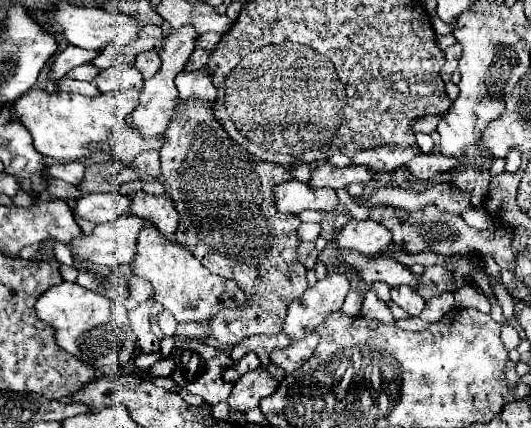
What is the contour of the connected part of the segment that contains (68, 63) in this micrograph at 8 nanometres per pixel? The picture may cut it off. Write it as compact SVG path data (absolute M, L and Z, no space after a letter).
M66 46L66 48L58 54L58 58L54 60L54 64L52 64L52 68L50 68L48 82L46 82L46 92L48 92L48 94L58 92L60 78L64 78L74 66L92 62L94 58L96 58L96 54L90 54L88 50L82 50L82 48L76 48L76 46Z

